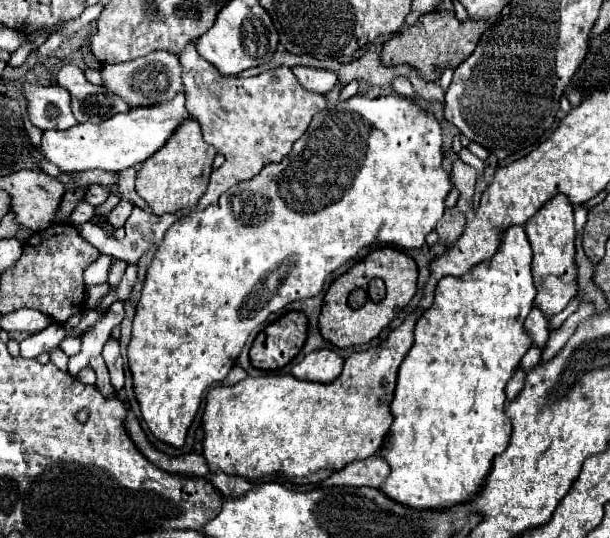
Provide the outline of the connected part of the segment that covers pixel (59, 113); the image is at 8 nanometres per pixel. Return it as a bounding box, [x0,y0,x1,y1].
[27,84,75,130]

